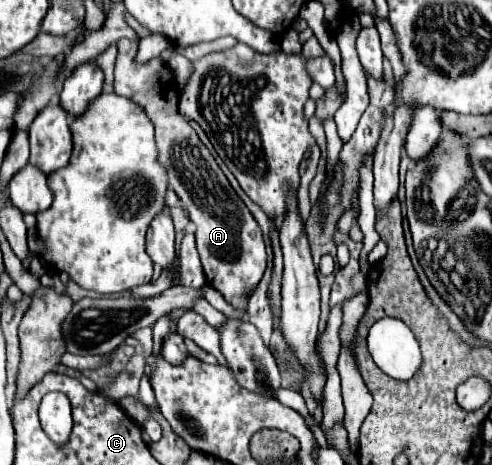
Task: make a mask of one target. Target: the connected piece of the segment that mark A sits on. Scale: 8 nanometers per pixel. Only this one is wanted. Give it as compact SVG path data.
M121 39L117 43L119 55L115 65L115 93L143 107L155 127L159 161L167 167L169 185L175 189L183 205L187 205L187 215L197 225L197 251L201 255L207 283L215 287L233 307L245 307L243 295L257 287L267 267L263 233L207 147L179 113L179 91L173 83L171 67L159 57L147 61L145 65L135 65L133 59L137 45L139 41L129 39Z

